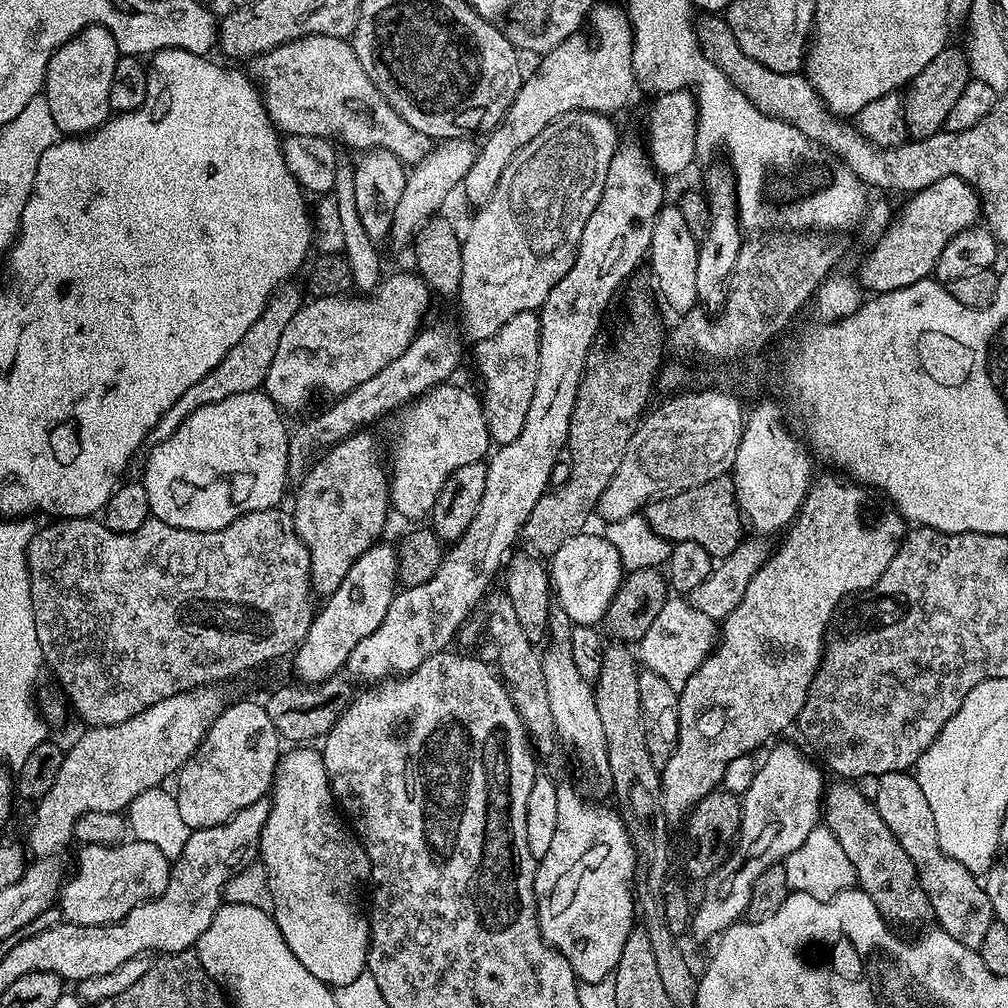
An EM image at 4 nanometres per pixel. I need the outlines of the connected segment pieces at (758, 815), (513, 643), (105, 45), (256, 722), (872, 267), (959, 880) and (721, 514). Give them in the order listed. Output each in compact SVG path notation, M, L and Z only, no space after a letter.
M782 742L769 752L766 760L764 762L762 760L761 764L757 767L754 780L752 780L752 785L750 785L750 788L748 788L741 797L739 834L733 843L732 849L729 851L728 856L725 857L722 866L716 868L701 885L702 894L699 902L695 903L690 921L691 935L694 934L695 938L698 940L706 940L710 937L713 939L715 936L720 935L720 933L730 925L737 923L747 913L747 908L750 902L750 890L753 889L754 880L757 879L764 870L774 864L781 863L786 857L792 854L794 850L798 850L803 842L806 842L806 838L810 836L810 831L819 825L822 818L823 796L825 791L826 780L823 780L819 768L812 761L808 760L794 745L788 742Z
M503 590L496 591L491 593L492 602L488 606L488 632L496 643L495 663L498 665L498 675L503 680L504 687L508 689L516 713L524 723L531 747L541 757L552 756L556 748L558 749L558 737L554 713L550 710L550 701L546 695L546 678L542 674L541 653L537 645L532 644L530 638L526 638L526 630L522 630L522 625L518 623L518 613L514 611L514 606L510 606L508 593Z
M92 24L74 34L62 47L50 58L44 90L42 95L50 102L50 115L54 118L54 126L57 133L68 136L83 137L85 134L95 132L110 116L110 82L114 78L114 66L121 57L118 46L110 34L108 28L100 24Z
M259 701L225 705L203 742L177 772L174 795L182 822L189 831L220 825L238 810L263 799L271 789L281 754L282 741Z
M938 178L934 186L921 188L907 197L904 209L897 211L888 223L888 229L875 237L872 252L864 256L858 279L861 288L879 294L914 286L914 282L927 280L935 273L938 254L946 242L962 230L973 227L981 215L980 198L962 178Z
M911 771L887 772L879 776L875 784L874 803L878 814L882 814L882 822L890 826L890 834L894 834L898 842L902 842L902 850L910 854L910 862L914 862L920 875L922 890L926 890L926 898L930 898L935 923L946 934L950 934L954 942L962 942L962 946L967 948L980 949L982 941L986 939L986 930L990 930L994 922L990 910L990 898L986 898L983 883L972 884L973 872L966 866L962 866L962 862L954 862L954 858L950 858L944 853L942 846L938 846L938 826L936 825L938 812L937 809L932 809L933 801L926 794L922 794L920 781Z
M725 474L702 486L694 486L673 496L654 500L642 515L657 534L669 542L698 542L717 561L726 557L740 545L746 536L746 521L736 501L736 487L731 475Z

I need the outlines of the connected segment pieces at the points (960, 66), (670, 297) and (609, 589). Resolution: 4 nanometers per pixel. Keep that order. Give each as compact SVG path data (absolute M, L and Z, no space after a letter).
M946 46L943 48L938 54L938 58L934 58L934 62L928 63L911 80L903 93L904 117L906 118L906 126L911 139L930 138L935 132L941 131L946 122L946 114L950 114L954 102L958 102L962 90L966 90L969 80L972 79L967 51L963 47L952 47Z
M665 203L654 222L650 261L652 272L656 275L656 284L664 295L664 300L676 311L683 314L698 304L698 242L690 234L690 225L686 223L682 210L675 203Z
M581 534L562 542L550 557L550 575L555 599L559 607L566 610L573 625L599 625L605 619L607 610L623 583L626 569L620 560L618 550L603 535Z

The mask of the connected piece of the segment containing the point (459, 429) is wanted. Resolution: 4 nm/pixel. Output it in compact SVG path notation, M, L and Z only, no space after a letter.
M456 382L436 385L423 396L413 399L403 409L400 441L396 457L390 460L390 504L400 516L408 520L431 517L434 502L446 478L470 462L484 460L489 455L490 437L484 417L484 406L479 395L468 388L459 388Z

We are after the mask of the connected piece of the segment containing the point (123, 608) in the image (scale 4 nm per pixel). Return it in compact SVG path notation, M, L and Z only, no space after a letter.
M279 507L267 508L240 516L230 526L213 532L182 530L170 526L155 518L148 519L138 530L130 534L118 534L110 530L99 519L87 516L56 518L44 529L33 531L28 547L28 573L30 574L30 594L34 610L34 630L38 630L38 646L42 646L44 663L56 675L62 691L68 695L67 703L85 720L85 725L114 726L126 722L145 712L154 702L170 698L179 692L189 692L191 688L216 686L219 680L228 680L239 672L248 672L259 664L268 664L271 660L291 657L306 638L314 615L312 600L312 571L310 554L294 530L294 522L287 511L280 512Z

